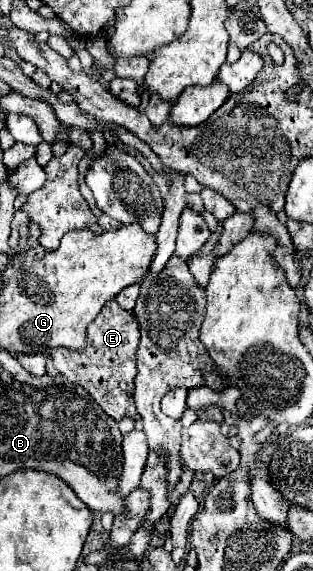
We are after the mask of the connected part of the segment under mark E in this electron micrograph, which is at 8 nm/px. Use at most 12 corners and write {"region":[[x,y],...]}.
{"region":[[117,300],[87,326],[83,350],[51,350],[55,370],[113,418],[131,396],[139,328]]}

